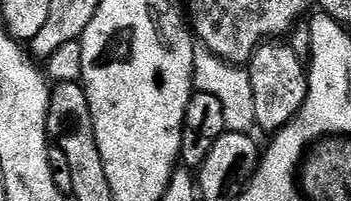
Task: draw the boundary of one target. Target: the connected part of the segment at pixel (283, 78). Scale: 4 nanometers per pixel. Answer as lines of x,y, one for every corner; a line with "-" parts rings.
266,40
257,47
247,63
251,93
255,95
256,129
276,132
288,124
303,108
307,96
309,75
306,63
295,56
288,44
281,40

